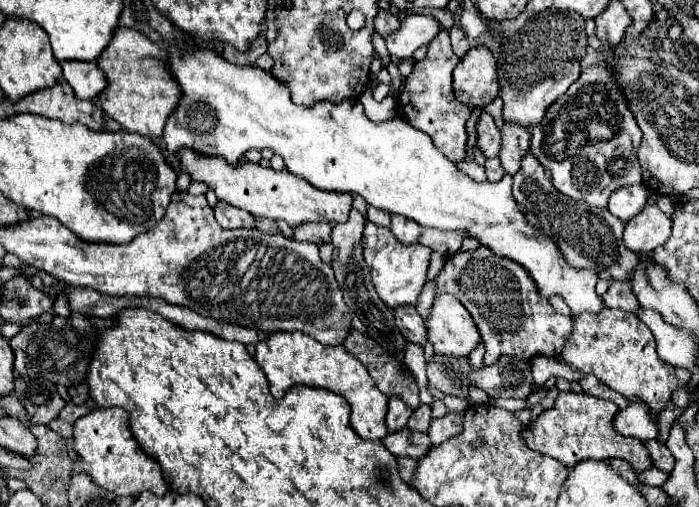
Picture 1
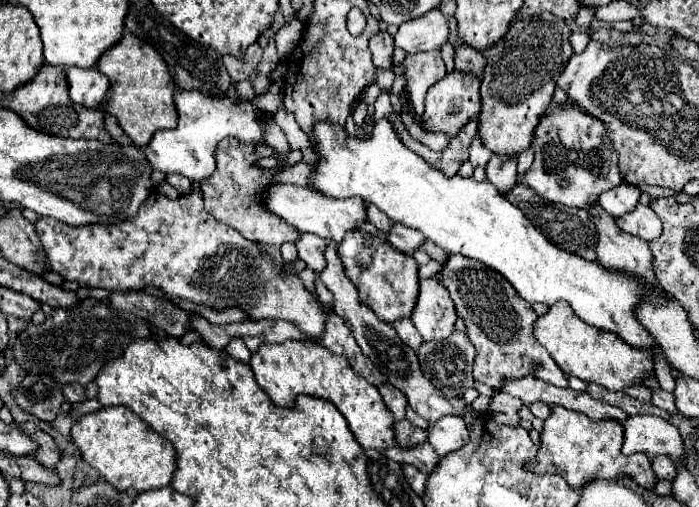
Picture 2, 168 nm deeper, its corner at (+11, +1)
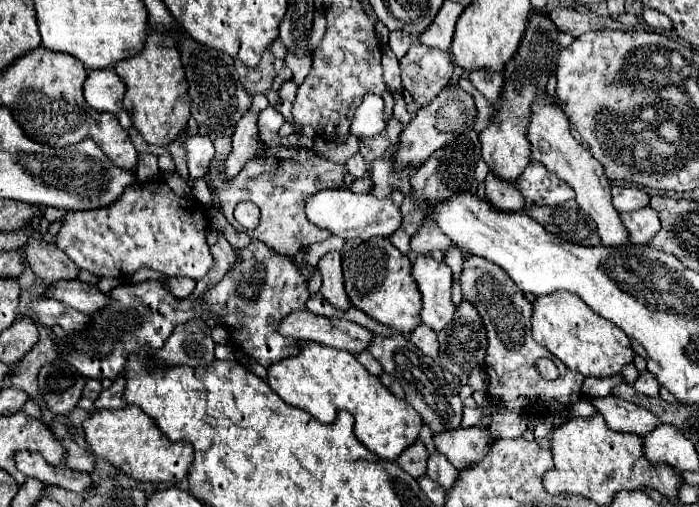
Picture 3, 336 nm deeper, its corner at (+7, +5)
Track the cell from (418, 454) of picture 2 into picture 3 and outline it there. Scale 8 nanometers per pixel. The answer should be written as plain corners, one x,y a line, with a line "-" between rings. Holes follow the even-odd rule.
432,453
426,461
426,475
434,481
438,481
444,489
450,489
452,483
456,481
458,477
458,469
454,469
450,465
450,461
442,455
442,453

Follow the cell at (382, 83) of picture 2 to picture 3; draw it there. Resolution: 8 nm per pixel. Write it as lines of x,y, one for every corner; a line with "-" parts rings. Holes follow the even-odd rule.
392,93
392,95
394,95
394,115
396,115
396,119
398,119
400,123
408,125
408,121
410,121
410,115
408,115
408,111
406,111
404,97
402,97
402,95
396,95
396,93

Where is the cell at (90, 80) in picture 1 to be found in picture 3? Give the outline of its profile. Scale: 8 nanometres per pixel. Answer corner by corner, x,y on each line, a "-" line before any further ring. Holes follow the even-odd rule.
98,69
88,71
88,77
84,81
84,99
90,107
98,111
114,113
124,129
132,127
128,111
122,107
122,95
126,85
120,81
114,69

